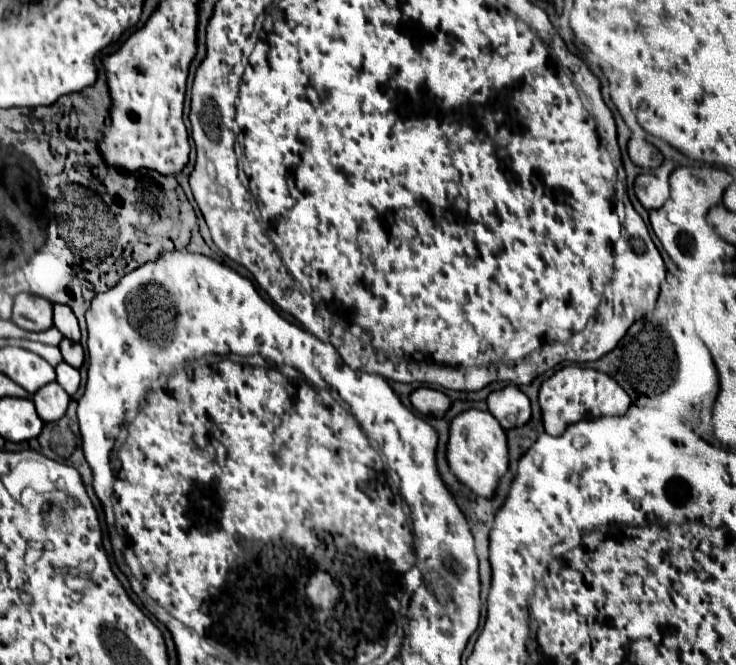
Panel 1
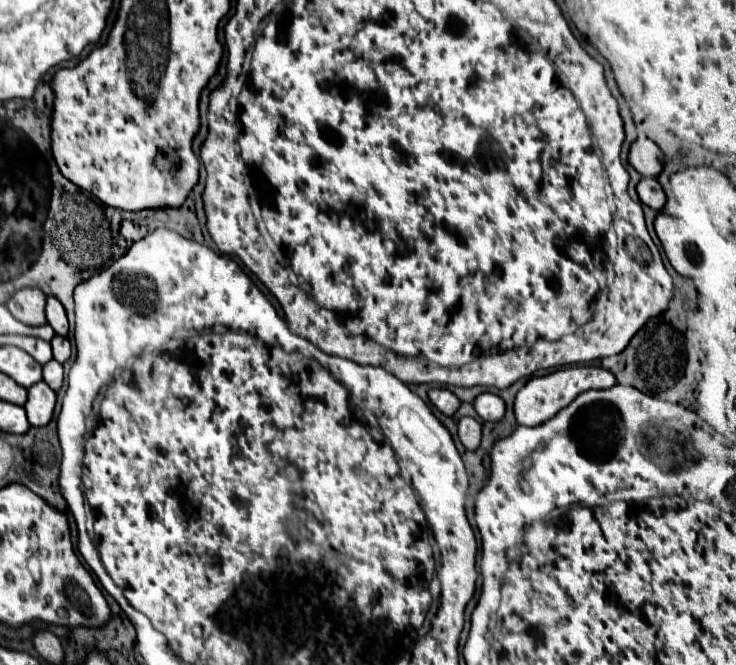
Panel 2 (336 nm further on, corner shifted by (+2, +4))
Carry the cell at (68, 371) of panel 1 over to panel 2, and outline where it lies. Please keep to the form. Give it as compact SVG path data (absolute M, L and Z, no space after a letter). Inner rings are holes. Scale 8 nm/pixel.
M52 359L52 361L48 361L46 365L44 365L44 381L54 389L54 391L58 391L60 387L62 387L62 365L56 361L56 359Z

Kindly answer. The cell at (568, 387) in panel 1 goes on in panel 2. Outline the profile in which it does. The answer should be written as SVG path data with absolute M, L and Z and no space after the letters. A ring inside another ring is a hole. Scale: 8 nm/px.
M568 367L568 369L558 369L550 375L544 377L534 377L530 379L516 395L514 401L514 413L520 425L542 425L548 419L552 419L558 411L562 411L564 407L568 407L580 393L588 391L588 389L610 389L616 385L616 377L602 369L602 367Z

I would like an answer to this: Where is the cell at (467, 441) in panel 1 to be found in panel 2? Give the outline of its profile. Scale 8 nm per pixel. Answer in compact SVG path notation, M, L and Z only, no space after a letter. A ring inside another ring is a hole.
M462 417L458 421L458 437L468 451L480 447L480 423L474 417Z

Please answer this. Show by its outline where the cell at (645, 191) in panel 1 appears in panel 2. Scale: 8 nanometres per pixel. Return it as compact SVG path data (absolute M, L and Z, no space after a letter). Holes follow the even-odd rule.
M642 177L636 191L638 191L640 201L644 205L652 207L654 211L660 211L664 207L664 203L666 203L666 195L664 195L660 183L654 177Z

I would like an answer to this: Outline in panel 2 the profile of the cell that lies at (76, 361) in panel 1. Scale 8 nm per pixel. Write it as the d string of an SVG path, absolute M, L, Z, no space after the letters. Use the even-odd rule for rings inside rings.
M54 335L54 339L50 341L52 343L52 351L54 351L54 359L58 361L58 363L64 363L68 357L70 357L70 353L72 353L72 349L70 349L70 341L66 339L66 337L60 337L60 335Z

